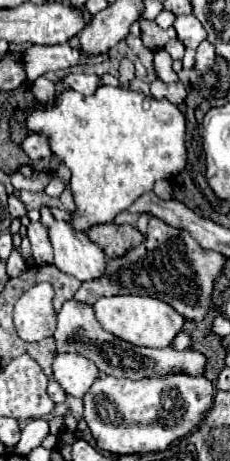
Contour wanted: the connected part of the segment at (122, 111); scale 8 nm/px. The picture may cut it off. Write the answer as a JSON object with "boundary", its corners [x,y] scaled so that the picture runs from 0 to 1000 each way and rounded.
{"boundary":[[[439,184],[413,206],[361,210],[335,197],[274,197],[230,232],[187,232],[117,254],[135,289],[196,289],[222,306],[222,328],[300,362],[300,406],[326,432],[326,458],[309,462],[309,488],[326,501],[378,505],[413,488],[491,484],[500,466],[543,458],[604,423],[665,410],[674,393],[735,393],[804,367],[804,249],[726,215],[639,210],[613,197],[543,189]]]}

